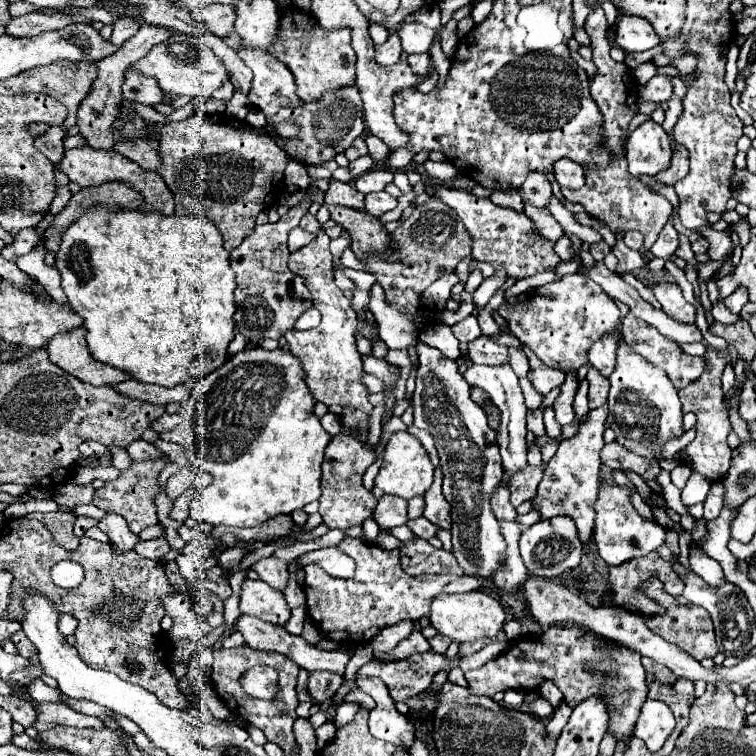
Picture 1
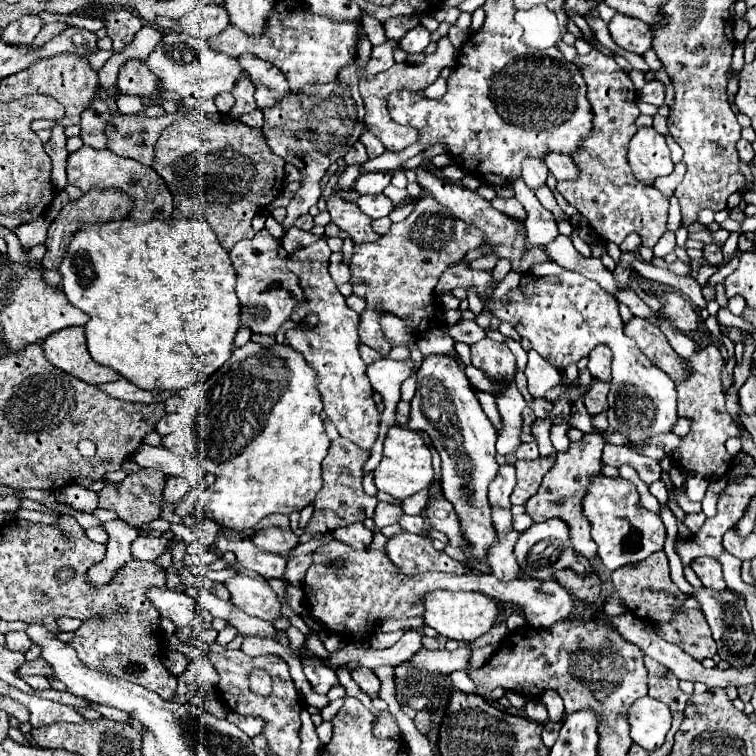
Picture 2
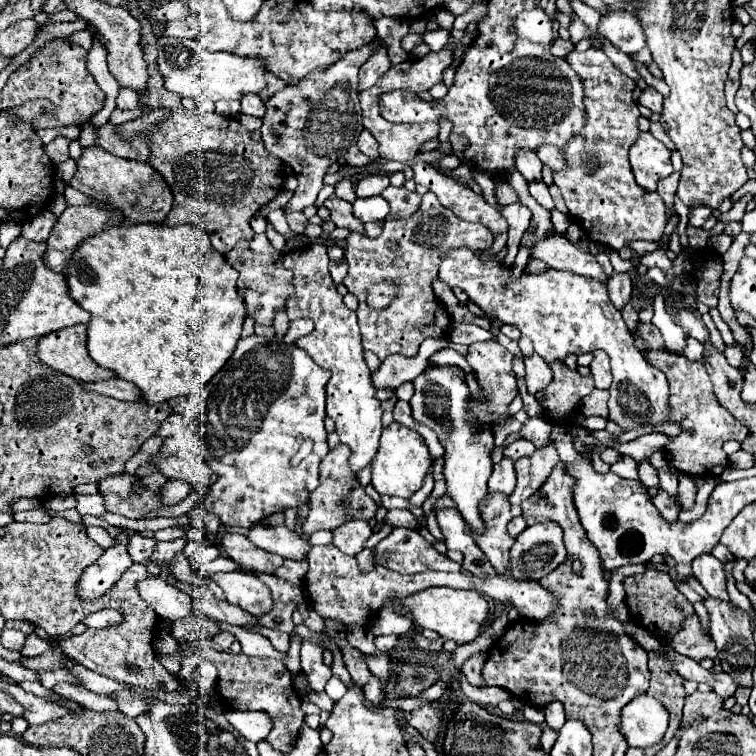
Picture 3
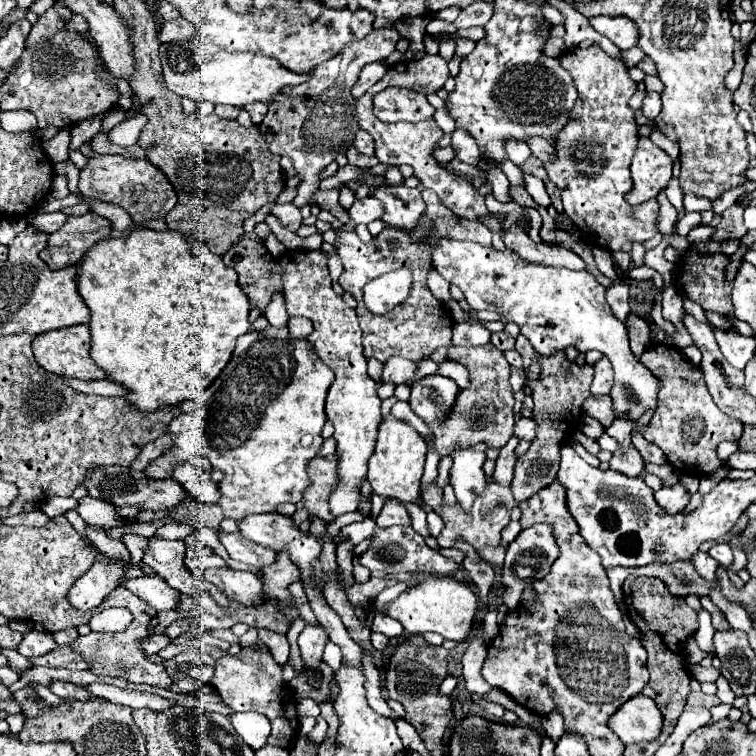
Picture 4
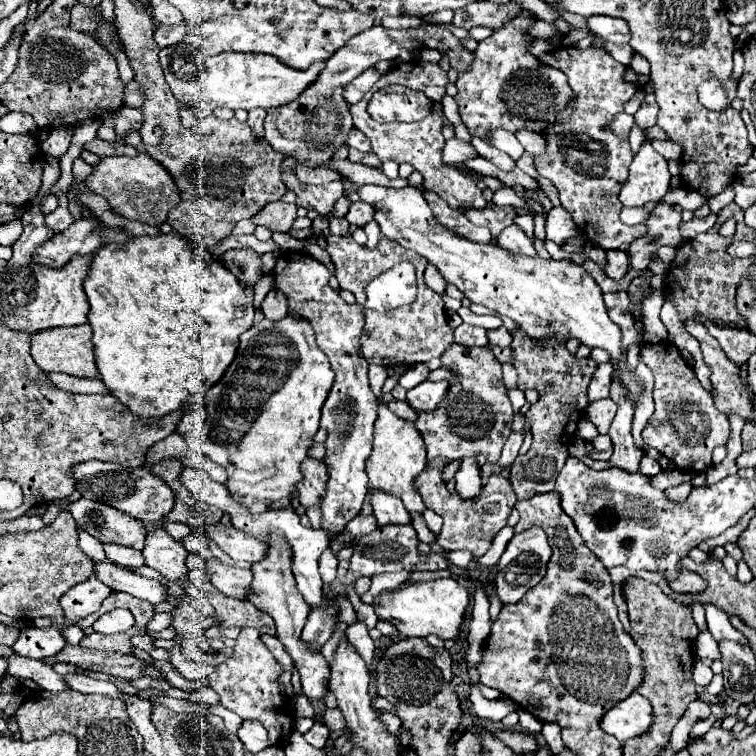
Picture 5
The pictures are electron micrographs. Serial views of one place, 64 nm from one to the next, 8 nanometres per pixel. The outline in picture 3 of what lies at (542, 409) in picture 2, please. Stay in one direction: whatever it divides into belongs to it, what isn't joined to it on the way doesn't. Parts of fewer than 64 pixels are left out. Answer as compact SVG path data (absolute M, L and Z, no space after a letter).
M525 380L517 381L517 388L523 401L523 409L526 411L528 416L540 416L544 412L544 409L533 395L528 394Z

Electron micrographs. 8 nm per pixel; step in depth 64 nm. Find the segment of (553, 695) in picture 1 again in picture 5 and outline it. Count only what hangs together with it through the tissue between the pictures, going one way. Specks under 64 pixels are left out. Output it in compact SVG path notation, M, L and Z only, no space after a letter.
M556 722L544 724L544 726L542 726L542 736L544 736L546 744L550 746L550 750L552 750L554 754L558 754L558 752L564 748L564 742L562 742L562 738L560 738L560 724L556 724Z

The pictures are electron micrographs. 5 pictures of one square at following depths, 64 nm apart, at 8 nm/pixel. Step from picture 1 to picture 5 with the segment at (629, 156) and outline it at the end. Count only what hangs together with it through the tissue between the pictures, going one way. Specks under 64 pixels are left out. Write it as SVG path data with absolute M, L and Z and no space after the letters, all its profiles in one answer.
M648 140L634 156L630 164L628 184L620 192L624 206L644 206L646 202L660 202L670 188L672 174L668 172L668 160L658 154Z

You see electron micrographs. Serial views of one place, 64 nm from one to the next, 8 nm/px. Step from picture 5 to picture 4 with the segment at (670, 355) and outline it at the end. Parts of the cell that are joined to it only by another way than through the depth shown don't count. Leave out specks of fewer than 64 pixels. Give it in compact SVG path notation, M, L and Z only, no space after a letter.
M652 344L644 350L640 360L662 380L660 408L654 412L644 438L660 446L668 462L682 474L708 476L720 470L724 462L716 454L718 444L722 440L740 440L744 434L744 424L720 412L708 392L702 370L688 362L678 348L670 344Z

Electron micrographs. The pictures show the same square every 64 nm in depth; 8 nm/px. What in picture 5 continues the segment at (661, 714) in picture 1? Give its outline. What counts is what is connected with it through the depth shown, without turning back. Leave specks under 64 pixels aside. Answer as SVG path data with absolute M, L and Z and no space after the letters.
M634 692L628 696L628 700L622 700L612 708L612 712L606 712L602 720L604 732L616 736L620 742L626 742L636 736L644 736L650 732L650 726L654 722L652 704Z

